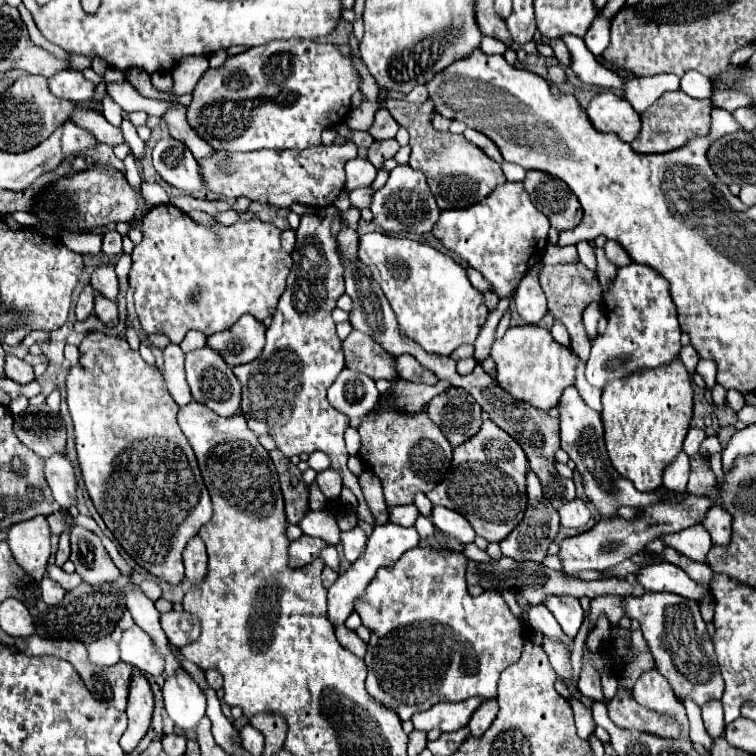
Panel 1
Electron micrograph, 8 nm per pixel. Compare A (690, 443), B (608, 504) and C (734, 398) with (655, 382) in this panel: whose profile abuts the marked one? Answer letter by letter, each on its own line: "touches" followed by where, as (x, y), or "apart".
A: touches (684, 438)
B: touches (612, 462)
C: apart

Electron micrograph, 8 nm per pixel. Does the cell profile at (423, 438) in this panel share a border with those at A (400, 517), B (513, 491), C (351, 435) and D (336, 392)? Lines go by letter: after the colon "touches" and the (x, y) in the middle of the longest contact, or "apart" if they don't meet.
A: touches (400, 504)
B: touches (446, 474)
C: touches (359, 441)
D: touches (372, 410)

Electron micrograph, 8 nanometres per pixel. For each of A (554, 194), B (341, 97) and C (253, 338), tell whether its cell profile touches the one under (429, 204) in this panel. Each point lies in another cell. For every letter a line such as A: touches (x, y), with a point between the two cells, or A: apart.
A: apart
B: apart
C: apart

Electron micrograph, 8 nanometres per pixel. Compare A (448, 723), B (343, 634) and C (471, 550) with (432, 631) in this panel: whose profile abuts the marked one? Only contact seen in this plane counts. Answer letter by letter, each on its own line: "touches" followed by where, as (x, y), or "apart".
A: touches (447, 702)
B: touches (365, 650)
C: touches (463, 555)

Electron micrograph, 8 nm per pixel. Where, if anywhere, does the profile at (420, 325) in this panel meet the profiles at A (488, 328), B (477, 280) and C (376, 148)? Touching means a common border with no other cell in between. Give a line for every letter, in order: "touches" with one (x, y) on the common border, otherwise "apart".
A: touches (481, 327)
B: touches (470, 281)
C: apart

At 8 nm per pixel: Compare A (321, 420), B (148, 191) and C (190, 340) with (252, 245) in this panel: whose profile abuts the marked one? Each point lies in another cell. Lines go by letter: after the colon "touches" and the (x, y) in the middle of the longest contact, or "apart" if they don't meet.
A: touches (284, 286)
B: touches (160, 205)
C: touches (193, 329)

